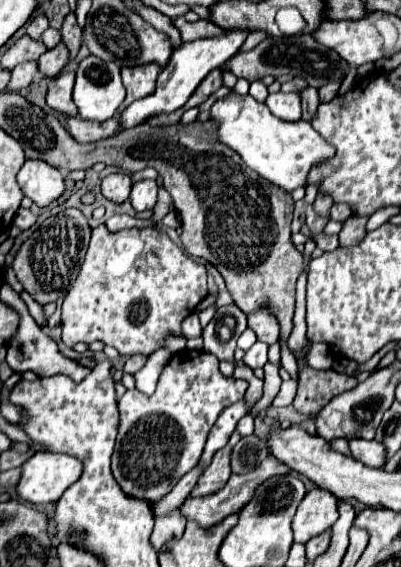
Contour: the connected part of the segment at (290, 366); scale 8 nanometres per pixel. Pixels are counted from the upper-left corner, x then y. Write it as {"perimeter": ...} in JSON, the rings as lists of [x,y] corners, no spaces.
{"perimeter":[[[285,345],[280,346],[281,349],[281,366],[285,368],[291,378],[298,380],[298,364],[294,355],[289,351]]]}

